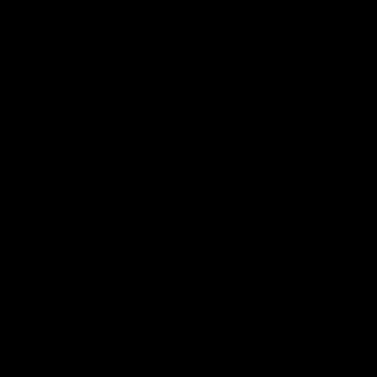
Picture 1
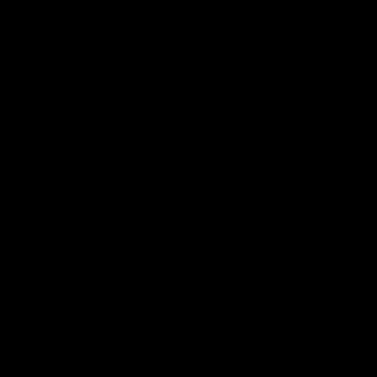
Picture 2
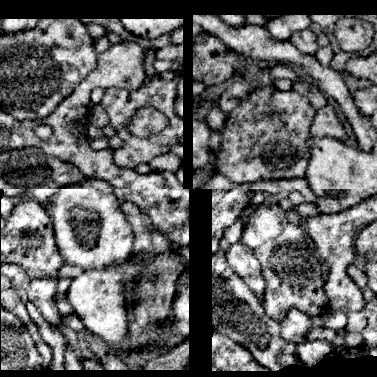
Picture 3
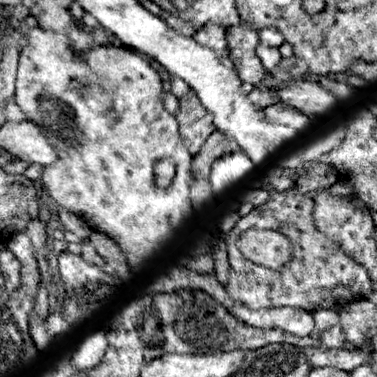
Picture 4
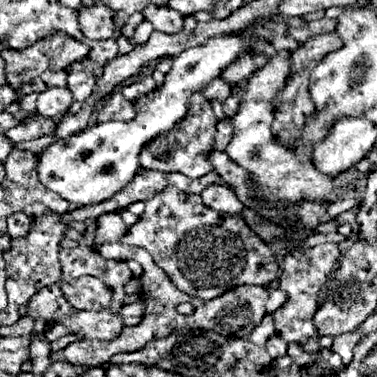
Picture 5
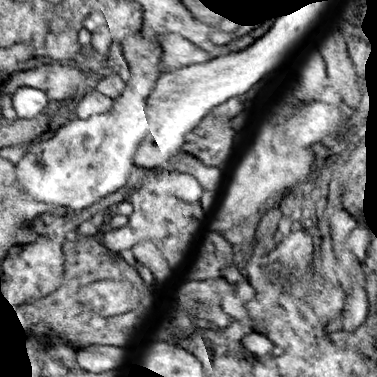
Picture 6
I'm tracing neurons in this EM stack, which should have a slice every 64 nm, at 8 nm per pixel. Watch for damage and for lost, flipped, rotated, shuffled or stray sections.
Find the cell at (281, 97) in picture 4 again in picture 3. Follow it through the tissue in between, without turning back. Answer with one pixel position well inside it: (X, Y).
(369, 99)

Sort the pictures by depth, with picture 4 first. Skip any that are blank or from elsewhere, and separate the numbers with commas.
4, 6, 5, 3

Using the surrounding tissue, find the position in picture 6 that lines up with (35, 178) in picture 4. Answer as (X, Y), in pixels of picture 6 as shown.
(321, 157)

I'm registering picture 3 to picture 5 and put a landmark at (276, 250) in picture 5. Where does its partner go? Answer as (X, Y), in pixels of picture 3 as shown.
(363, 227)

